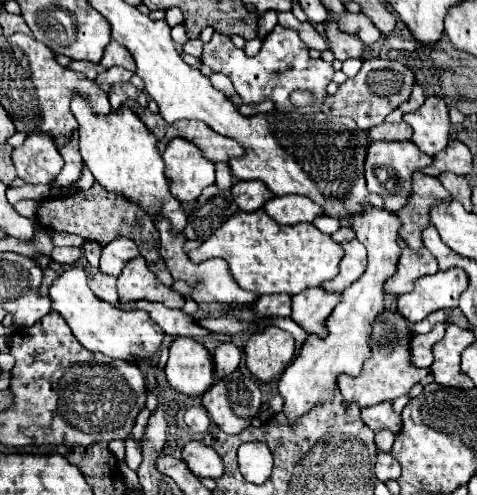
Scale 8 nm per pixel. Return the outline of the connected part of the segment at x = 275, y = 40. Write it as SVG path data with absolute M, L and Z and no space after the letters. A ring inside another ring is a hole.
M279 24L263 40L259 54L255 54L255 56L247 56L241 48L231 48L231 38L215 32L213 38L203 46L201 62L207 64L213 72L227 76L233 82L235 92L243 98L245 104L261 104L265 100L271 100L275 104L275 110L279 110L279 112L299 112L301 114L321 112L323 100L327 98L325 88L333 80L333 66L325 60L313 60L309 56L307 44L301 40L299 32L293 28L283 28ZM293 90L311 90L317 96L317 104L305 107L293 106L289 102L289 94Z

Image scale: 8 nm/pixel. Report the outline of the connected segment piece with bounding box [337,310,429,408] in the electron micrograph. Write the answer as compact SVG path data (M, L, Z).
M385 310L383 316L379 316L373 324L373 332L371 332L371 350L373 356L363 364L361 376L357 378L349 378L349 376L339 376L339 390L343 396L343 404L351 406L357 404L359 408L367 408L367 406L375 406L387 400L395 400L399 396L409 394L411 386L421 382L429 370L421 370L421 368L413 368L411 360L409 360L409 324L407 320L403 320L403 316L399 312L391 312Z

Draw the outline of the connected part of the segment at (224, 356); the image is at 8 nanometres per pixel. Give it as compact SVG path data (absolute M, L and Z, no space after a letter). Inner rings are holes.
M221 342L215 352L213 352L213 358L215 358L215 380L221 380L225 374L231 374L239 362L241 362L241 352L239 348L233 344L233 342Z

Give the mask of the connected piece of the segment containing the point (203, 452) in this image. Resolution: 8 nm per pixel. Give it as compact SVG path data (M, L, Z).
M190 441L182 449L182 458L188 468L199 478L219 478L223 462L215 450L202 441Z

